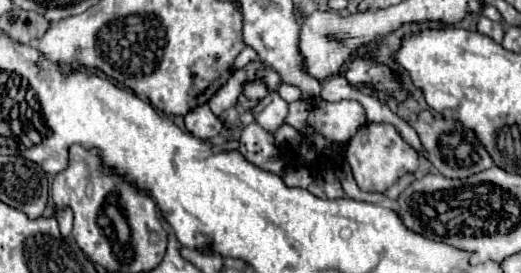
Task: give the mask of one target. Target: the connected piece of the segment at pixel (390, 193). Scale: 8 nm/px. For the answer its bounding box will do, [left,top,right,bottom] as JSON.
[384,173,414,199]

